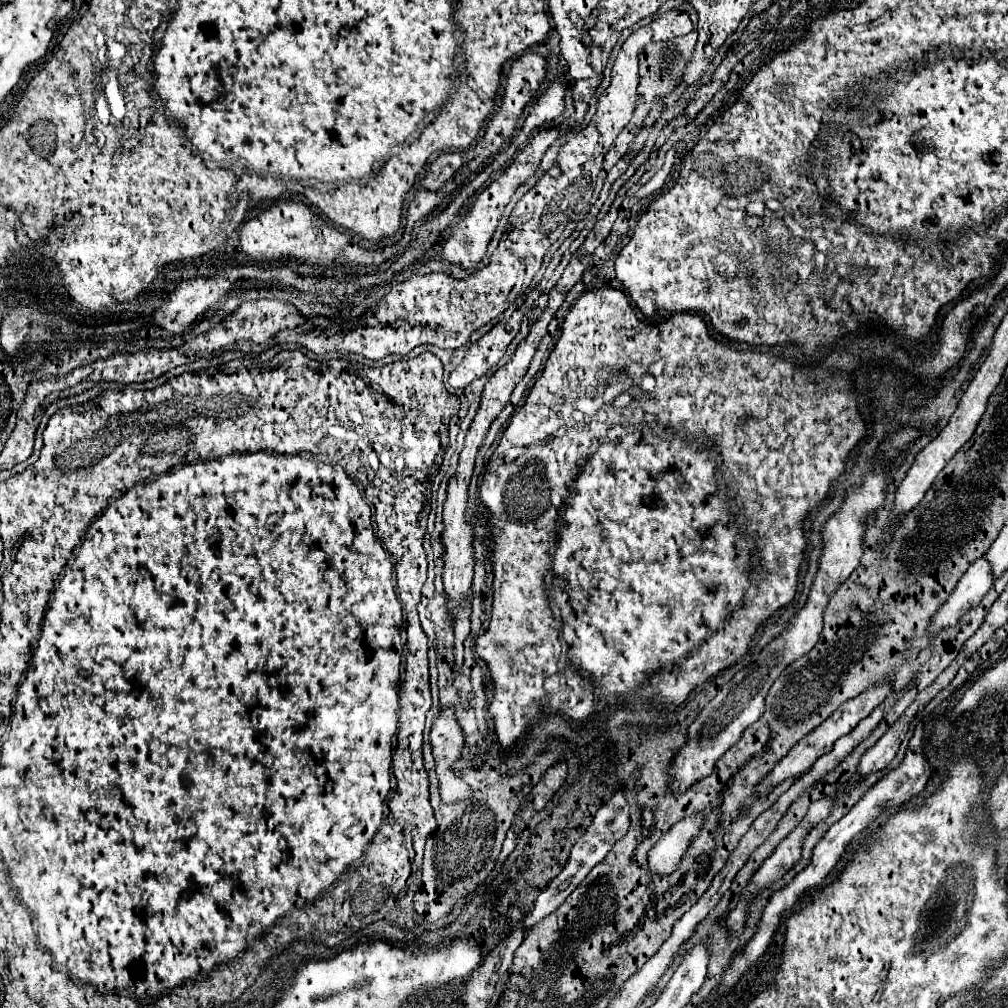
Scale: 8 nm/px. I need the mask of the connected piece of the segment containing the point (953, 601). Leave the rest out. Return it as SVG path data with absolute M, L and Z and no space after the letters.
M978 558L962 576L956 590L950 594L946 604L938 610L938 614L932 620L932 630L942 630L946 626L954 626L968 610L976 608L986 596L986 592L992 588L992 576L990 576L990 564L986 560Z

